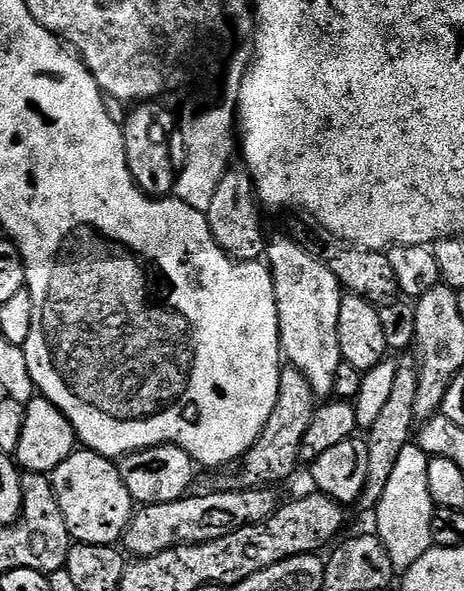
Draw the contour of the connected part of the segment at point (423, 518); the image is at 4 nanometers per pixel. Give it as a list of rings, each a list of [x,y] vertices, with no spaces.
[[[411,442],[406,448],[402,448],[394,471],[390,474],[390,480],[387,481],[382,500],[374,511],[377,537],[382,539],[390,554],[395,571],[408,570],[411,564],[432,549],[435,511],[436,505],[430,496],[429,488],[429,455],[417,443]]]

